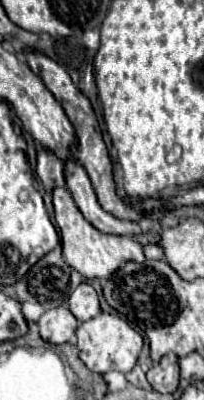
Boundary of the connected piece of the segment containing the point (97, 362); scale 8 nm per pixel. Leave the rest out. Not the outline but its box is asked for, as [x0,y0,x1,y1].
[77,312,143,374]

